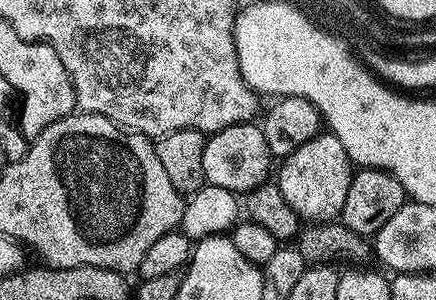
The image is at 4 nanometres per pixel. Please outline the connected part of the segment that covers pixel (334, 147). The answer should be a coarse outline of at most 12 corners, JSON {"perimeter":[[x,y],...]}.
{"perimeter":[[332,133],[284,158],[275,184],[298,217],[325,223],[351,162]]}

